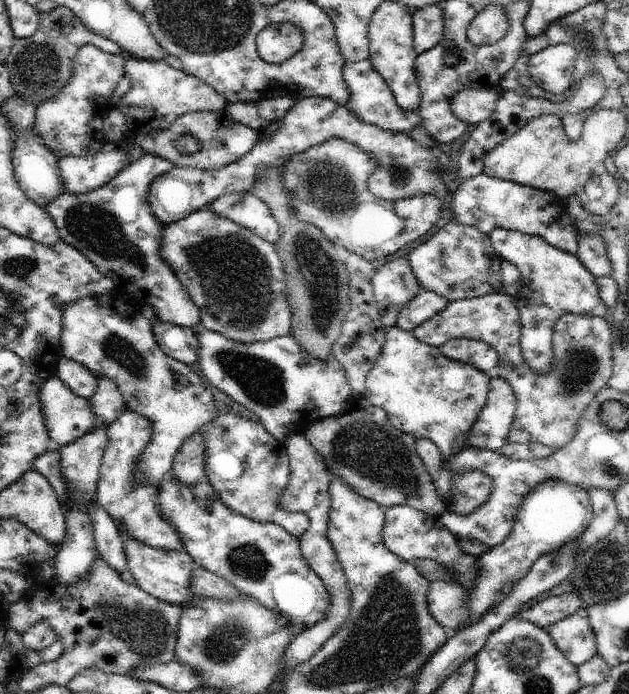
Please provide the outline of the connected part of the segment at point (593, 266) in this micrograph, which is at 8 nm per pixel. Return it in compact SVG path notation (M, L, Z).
M587 233L578 238L576 257L595 278L612 273L612 262L607 254L607 245L599 233Z

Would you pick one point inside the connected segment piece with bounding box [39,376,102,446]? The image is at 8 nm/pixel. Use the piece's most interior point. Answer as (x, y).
(68, 417)

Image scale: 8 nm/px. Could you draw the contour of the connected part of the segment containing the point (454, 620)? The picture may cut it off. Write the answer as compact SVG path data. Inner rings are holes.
M435 581L429 587L426 601L428 613L450 634L472 624L466 607L467 590L459 583Z

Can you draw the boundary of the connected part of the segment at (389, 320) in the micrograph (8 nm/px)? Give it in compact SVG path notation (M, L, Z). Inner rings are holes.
M407 257L378 268L371 284L382 325L386 328L394 327L402 308L424 291Z

